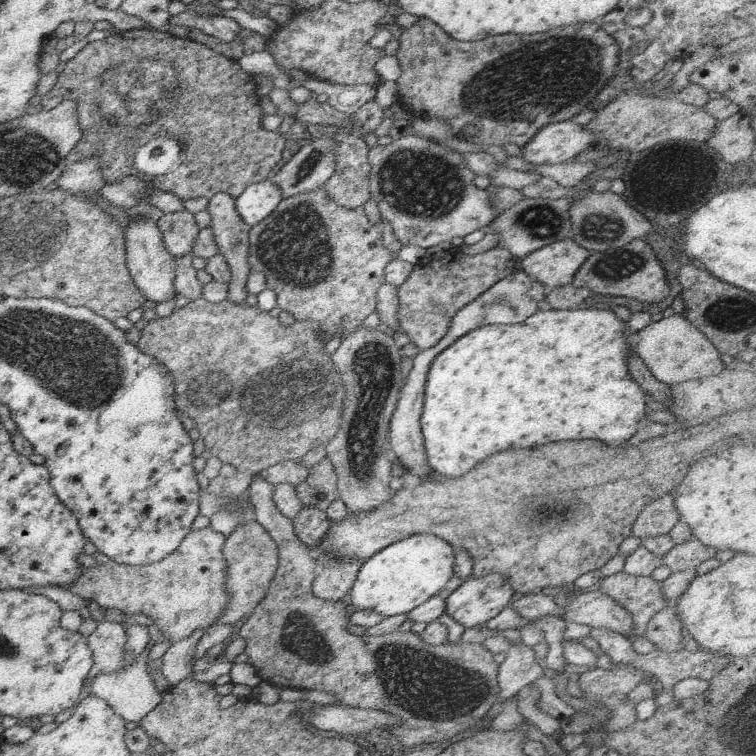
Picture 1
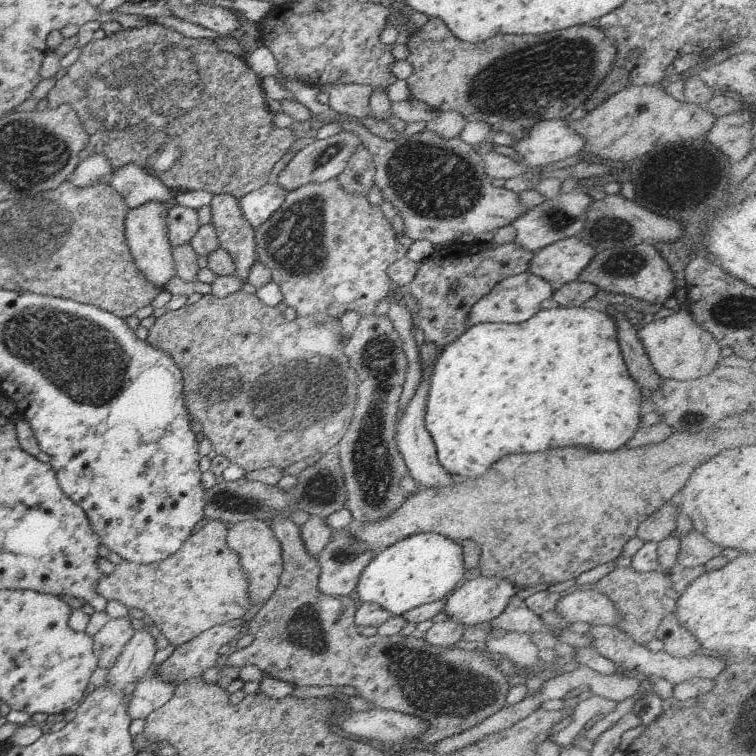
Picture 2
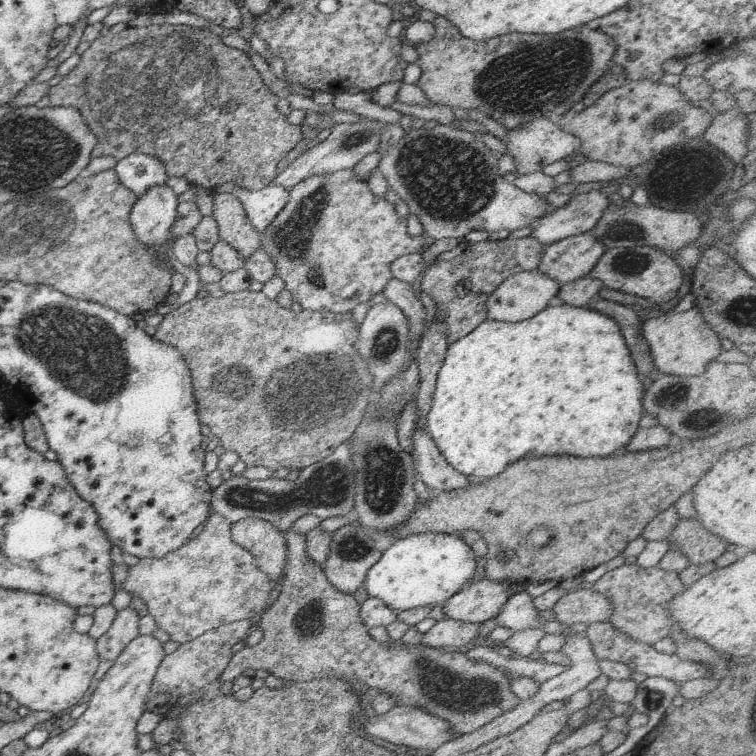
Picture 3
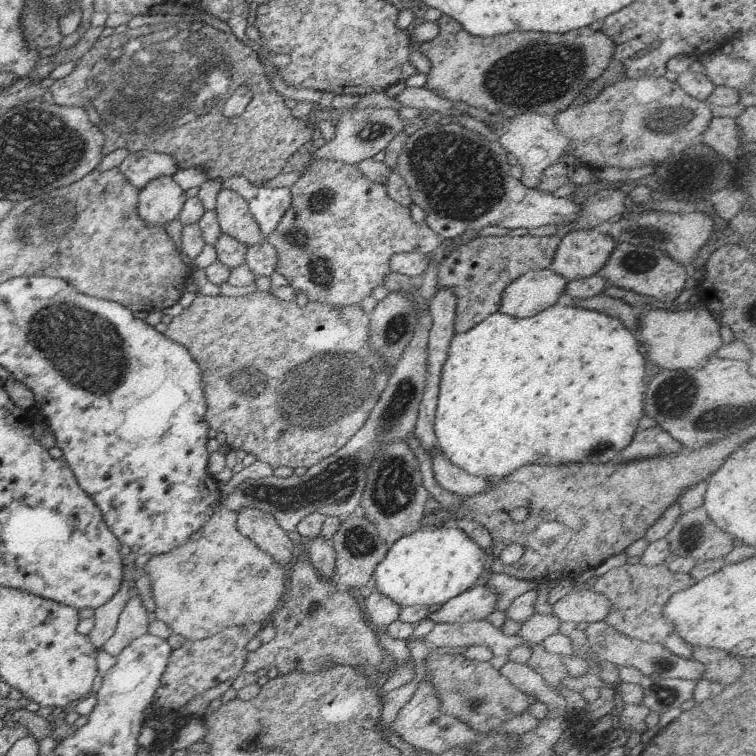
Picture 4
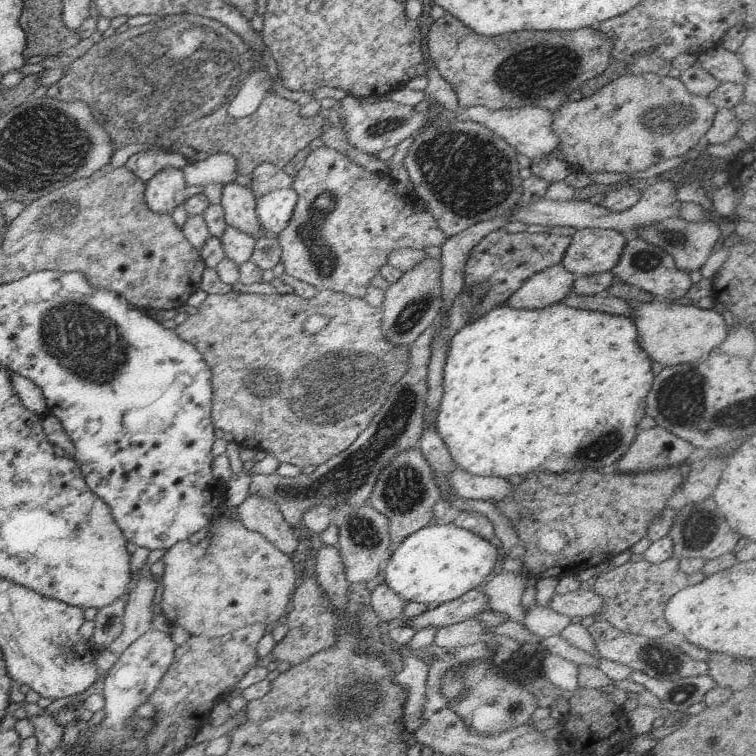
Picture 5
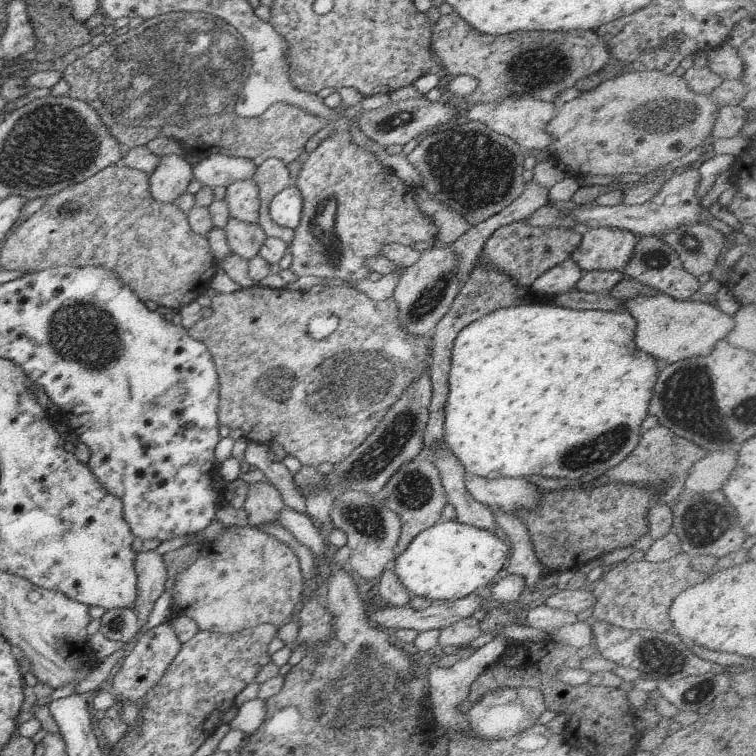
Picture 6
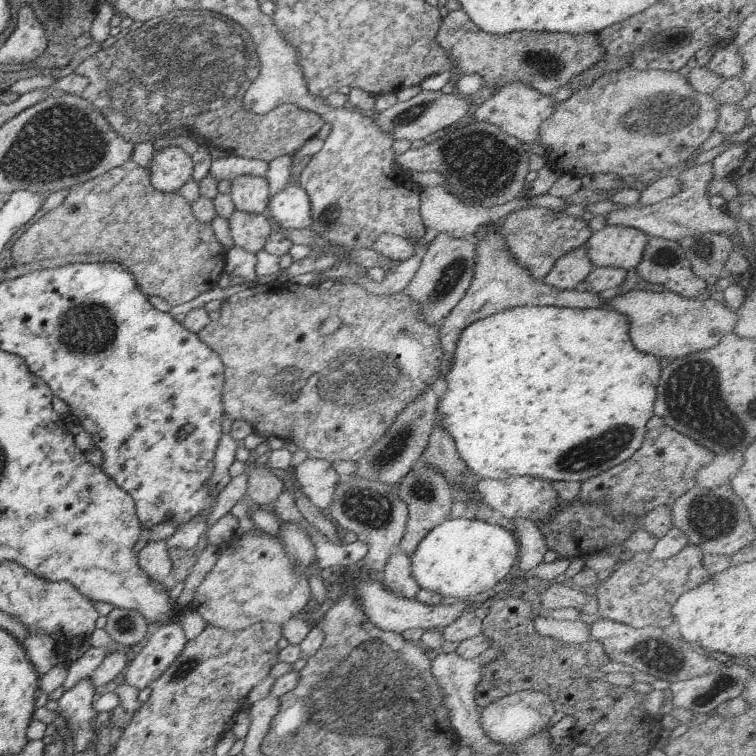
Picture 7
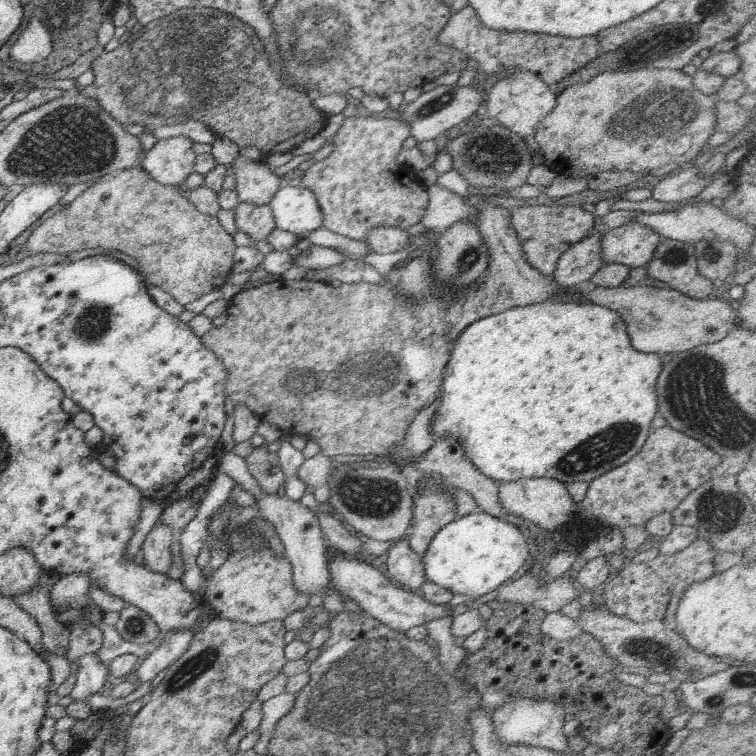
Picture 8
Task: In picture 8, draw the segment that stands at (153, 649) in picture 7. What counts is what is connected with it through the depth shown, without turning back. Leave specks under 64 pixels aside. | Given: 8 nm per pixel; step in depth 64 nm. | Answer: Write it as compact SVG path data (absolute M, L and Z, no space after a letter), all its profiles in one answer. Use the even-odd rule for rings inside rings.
M178 631L163 635L168 637L168 641L152 654L142 657L136 665L134 672L137 674L138 670L141 682L160 678L187 651L194 634L190 631Z

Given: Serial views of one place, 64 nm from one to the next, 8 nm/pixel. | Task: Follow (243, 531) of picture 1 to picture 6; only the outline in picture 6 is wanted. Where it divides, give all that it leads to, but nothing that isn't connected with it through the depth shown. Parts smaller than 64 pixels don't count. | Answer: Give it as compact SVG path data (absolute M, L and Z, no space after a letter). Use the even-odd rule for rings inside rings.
M250 476L247 498L244 505L244 509L250 514L250 526L256 527L260 522L270 522L270 520L274 520L278 523L277 514L284 506L278 489L276 489L269 480L260 476Z

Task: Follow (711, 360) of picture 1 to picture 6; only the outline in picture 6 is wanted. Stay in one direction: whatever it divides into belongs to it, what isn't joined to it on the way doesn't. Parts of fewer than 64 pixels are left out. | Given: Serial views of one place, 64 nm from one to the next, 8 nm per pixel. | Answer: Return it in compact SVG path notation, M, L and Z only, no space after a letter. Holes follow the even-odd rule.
M664 293L642 295L622 301L622 306L634 317L634 342L638 350L658 360L666 360L668 364L710 354L716 342L726 338L735 325L734 315L724 313L720 307L698 297L680 300Z

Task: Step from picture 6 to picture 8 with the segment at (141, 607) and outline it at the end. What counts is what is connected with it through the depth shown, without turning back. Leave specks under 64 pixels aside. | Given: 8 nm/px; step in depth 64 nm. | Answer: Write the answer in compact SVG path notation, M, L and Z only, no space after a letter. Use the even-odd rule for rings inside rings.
M157 521L145 536L141 550L146 559L146 568L153 573L166 574L170 567L172 562L170 544L176 539L172 531L170 526Z

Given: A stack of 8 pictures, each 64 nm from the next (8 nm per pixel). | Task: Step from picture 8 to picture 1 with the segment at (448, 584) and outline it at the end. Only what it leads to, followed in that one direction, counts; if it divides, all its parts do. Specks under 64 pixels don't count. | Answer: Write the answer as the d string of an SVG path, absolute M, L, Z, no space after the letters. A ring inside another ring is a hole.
M431 534L409 536L392 543L363 562L349 592L352 598L348 603L354 611L372 609L385 618L409 613L413 608L438 595L440 590L450 582L450 578L455 575L455 552L455 548L443 538Z

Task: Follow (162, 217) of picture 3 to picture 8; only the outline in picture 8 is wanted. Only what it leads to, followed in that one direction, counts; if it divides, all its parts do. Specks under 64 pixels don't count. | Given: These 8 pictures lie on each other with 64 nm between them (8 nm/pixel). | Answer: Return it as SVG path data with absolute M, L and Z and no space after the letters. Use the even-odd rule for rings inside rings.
M186 136L160 139L144 156L141 166L159 183L180 187L194 172L194 141Z

